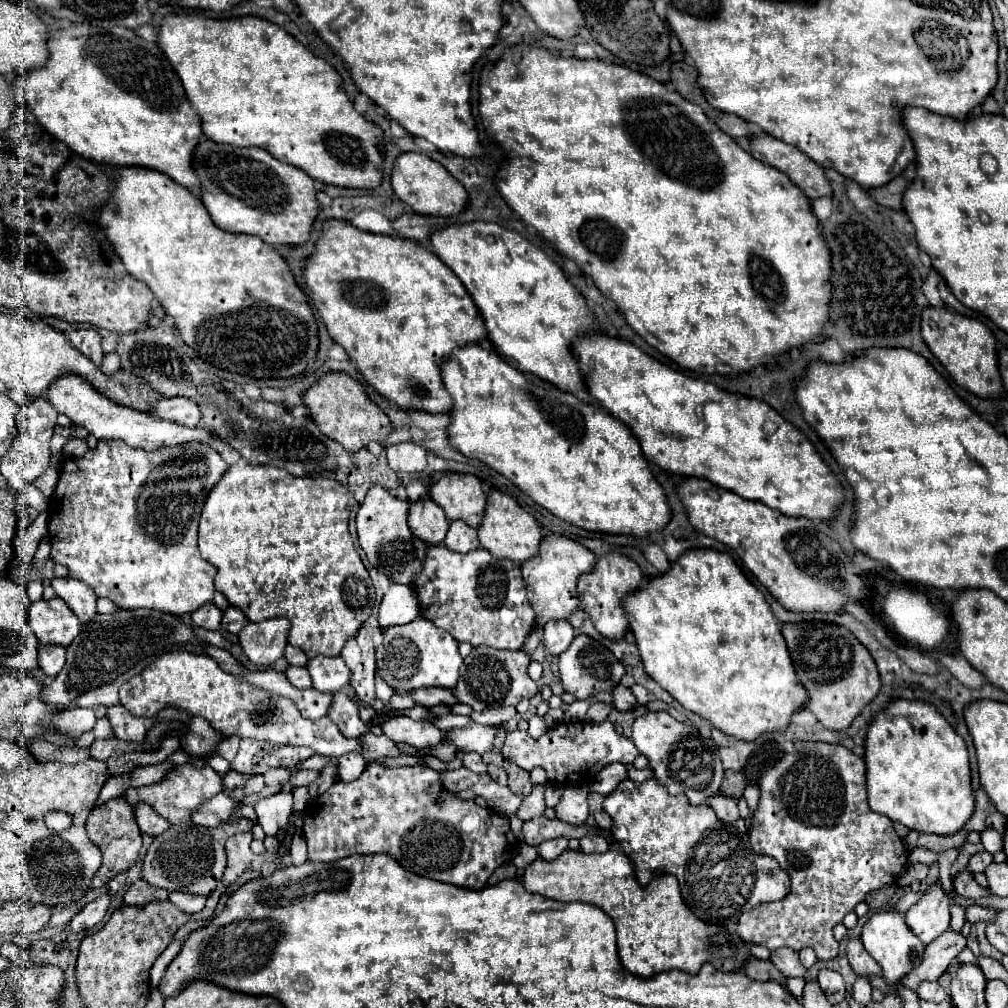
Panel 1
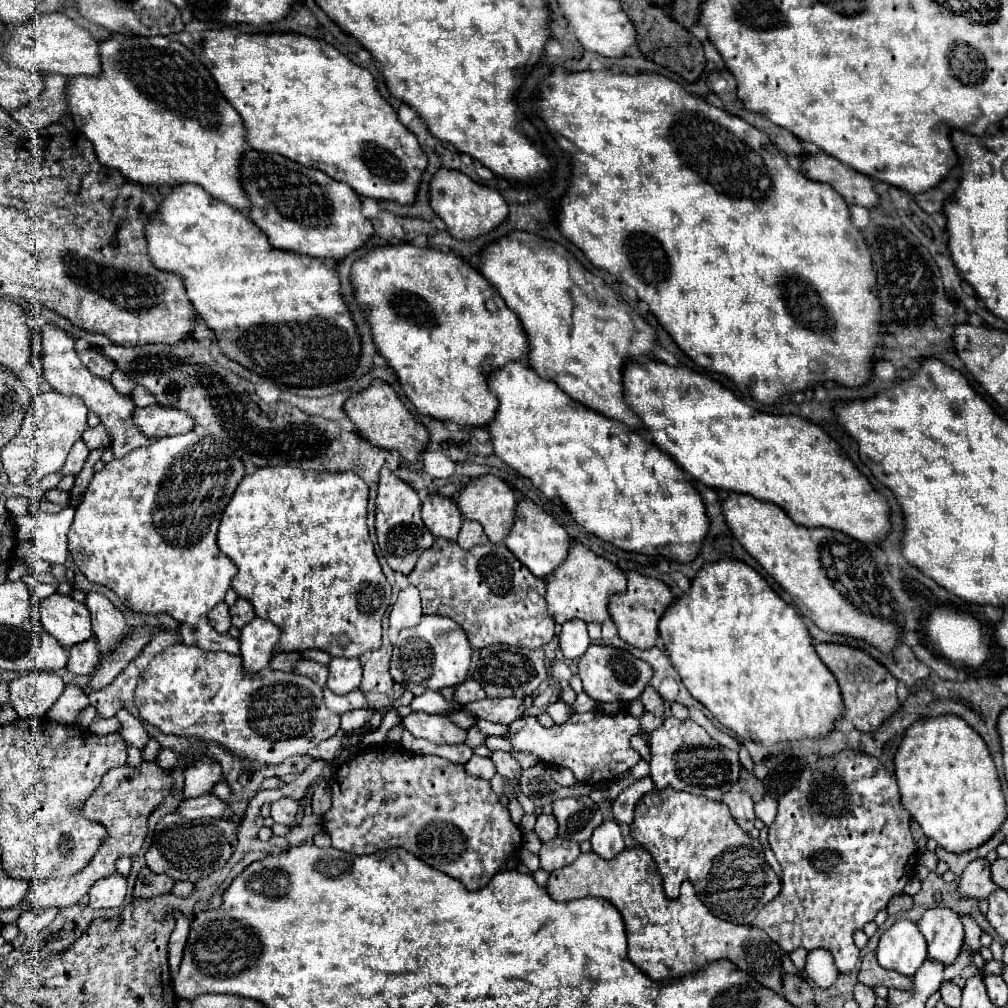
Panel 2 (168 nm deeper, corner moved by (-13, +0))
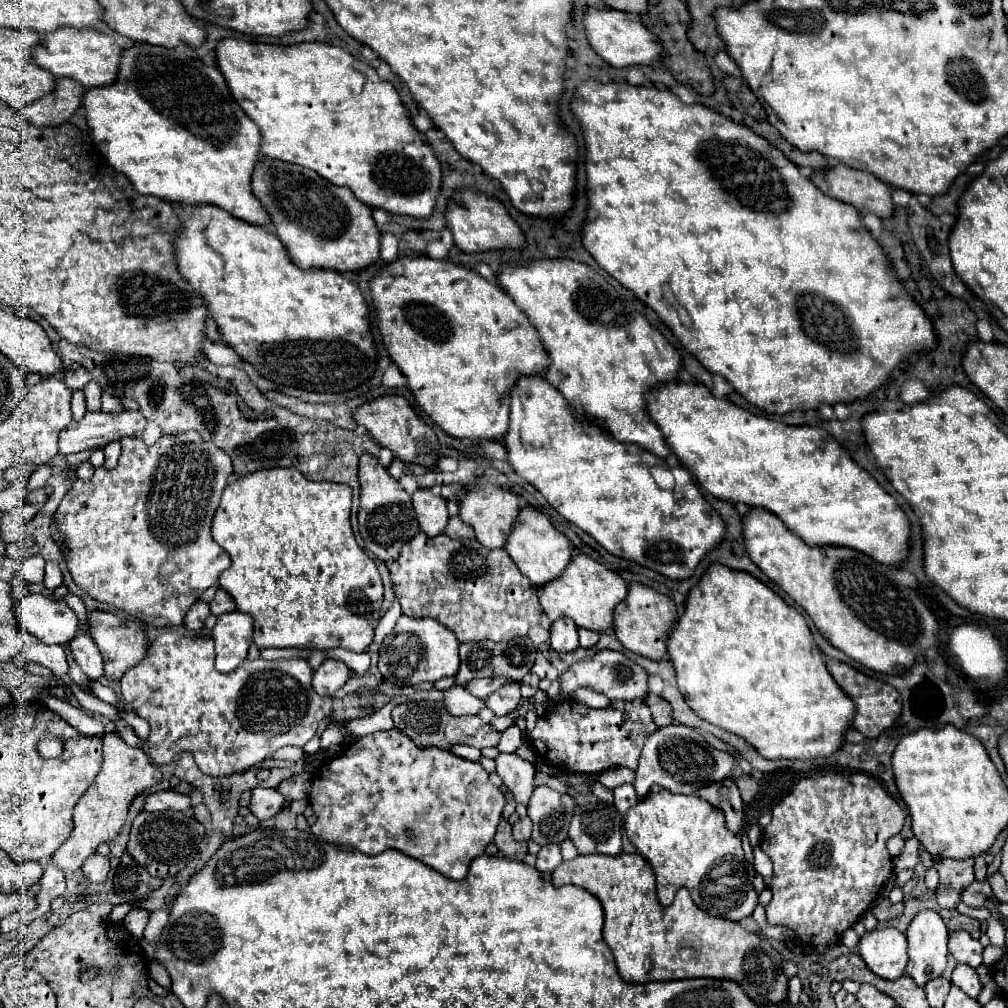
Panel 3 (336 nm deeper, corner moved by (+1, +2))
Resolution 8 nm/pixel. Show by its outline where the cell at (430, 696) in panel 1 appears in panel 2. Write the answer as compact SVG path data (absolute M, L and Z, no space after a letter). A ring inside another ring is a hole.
M467 679L465 683L455 687L455 701L459 703L471 703L477 699L485 699L485 691L481 689L481 685L475 679Z

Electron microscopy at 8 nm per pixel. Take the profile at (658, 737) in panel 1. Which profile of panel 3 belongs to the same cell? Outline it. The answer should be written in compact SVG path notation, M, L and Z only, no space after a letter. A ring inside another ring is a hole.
M671 723L667 727L659 727L653 735L649 735L649 739L645 739L633 785L637 789L639 799L645 799L653 785L661 785L681 795L693 795L701 787L729 777L733 765L735 759L725 751L713 749L699 731L683 727L681 723Z

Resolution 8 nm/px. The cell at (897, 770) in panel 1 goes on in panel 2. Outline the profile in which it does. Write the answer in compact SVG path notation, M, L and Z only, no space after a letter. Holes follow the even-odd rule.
M927 717L905 729L895 753L901 805L943 849L963 853L983 845L1005 821L1005 797L985 741L959 717Z

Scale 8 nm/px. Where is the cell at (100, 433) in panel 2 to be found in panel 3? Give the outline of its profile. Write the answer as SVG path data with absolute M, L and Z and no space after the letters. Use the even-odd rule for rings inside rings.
M123 411L117 415L111 413L87 413L81 421L71 421L59 435L59 453L69 455L85 451L109 441L121 439L125 435L141 437L143 433L143 415L139 411Z

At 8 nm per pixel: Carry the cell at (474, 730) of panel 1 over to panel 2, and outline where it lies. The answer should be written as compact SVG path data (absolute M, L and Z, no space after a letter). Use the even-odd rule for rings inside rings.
M589 711L589 713L573 713L567 723L555 727L543 727L537 717L519 717L509 725L509 733L503 737L511 743L515 751L531 753L537 757L539 763L549 767L567 767L573 771L579 783L603 783L611 781L631 767L637 765L641 755L629 745L631 735L637 735L641 729L651 733L663 723L661 717L645 713L641 719L621 711L617 715L607 715L603 711Z

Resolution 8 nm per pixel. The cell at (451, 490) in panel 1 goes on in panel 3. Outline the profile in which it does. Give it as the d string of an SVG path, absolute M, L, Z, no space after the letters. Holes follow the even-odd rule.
M485 485L485 487L473 489L459 501L459 517L465 523L469 523L471 527L475 527L477 541L481 545L485 545L485 549L499 549L505 545L505 539L507 539L509 531L513 529L513 523L515 523L519 511L521 511L519 497L513 491L505 491L495 485Z

